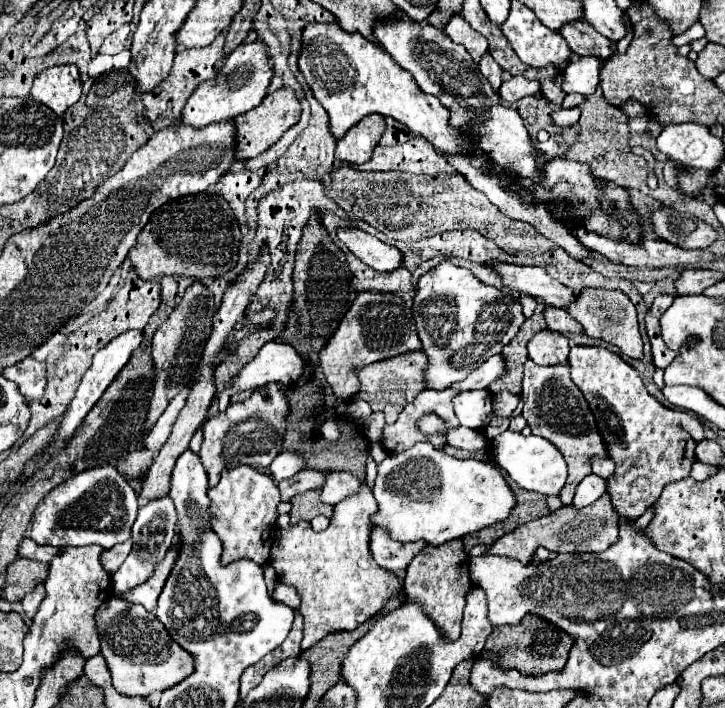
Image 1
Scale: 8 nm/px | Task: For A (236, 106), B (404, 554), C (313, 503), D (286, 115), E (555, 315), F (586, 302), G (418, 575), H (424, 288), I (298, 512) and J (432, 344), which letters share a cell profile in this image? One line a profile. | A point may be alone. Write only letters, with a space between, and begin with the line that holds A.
A
B
C I
D
E
F
G
H J

